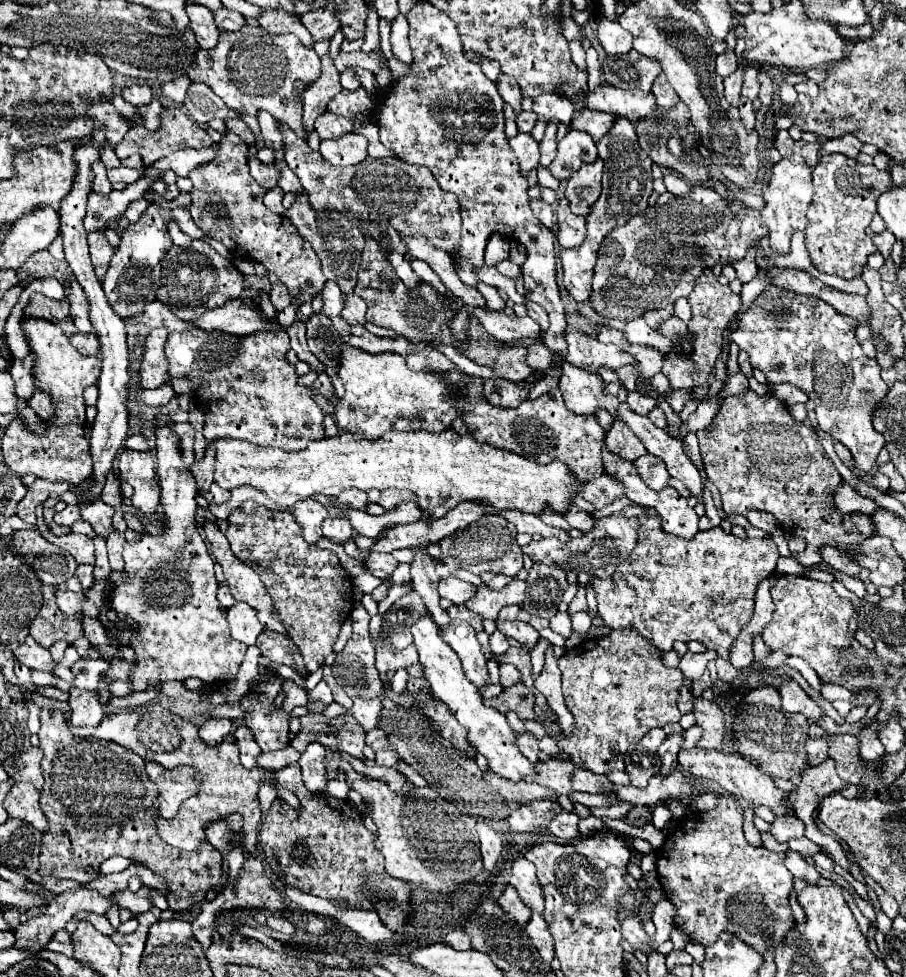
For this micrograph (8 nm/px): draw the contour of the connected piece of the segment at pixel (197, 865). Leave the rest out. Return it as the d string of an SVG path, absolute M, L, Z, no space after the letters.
M41 709L41 729L39 729L39 739L41 739L41 749L45 753L41 767L43 767L43 777L45 785L41 789L41 809L49 819L49 829L43 833L43 843L41 843L41 867L39 873L49 873L53 867L61 867L69 871L69 879L83 875L87 881L91 881L99 869L99 865L113 857L121 855L127 857L135 863L141 863L149 867L153 873L159 873L167 877L169 883L169 907L173 911L183 911L189 909L191 905L199 903L205 899L205 893L221 883L223 877L223 857L221 853L211 845L205 843L197 850L187 853L179 851L171 845L167 845L159 833L155 819L159 815L159 793L155 783L145 773L145 761L135 755L133 751L127 751L125 747L121 749L119 745L99 739L99 737L77 737L69 731L65 717L61 711L55 709Z

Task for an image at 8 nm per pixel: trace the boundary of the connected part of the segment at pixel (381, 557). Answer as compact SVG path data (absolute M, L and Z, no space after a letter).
M370 552L364 561L364 567L369 571L379 570L386 575L391 575L398 562L392 554L383 552Z

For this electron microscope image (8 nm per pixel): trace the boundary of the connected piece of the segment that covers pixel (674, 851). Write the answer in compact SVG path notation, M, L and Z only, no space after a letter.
M729 795L721 797L721 803L713 811L695 813L685 819L665 845L657 851L657 873L663 891L677 909L675 925L695 943L709 947L719 933L727 931L753 949L757 949L765 961L773 959L773 949L793 929L795 917L789 905L789 893L793 889L793 875L785 867L785 853L769 851L767 847L753 847L743 833L743 807Z

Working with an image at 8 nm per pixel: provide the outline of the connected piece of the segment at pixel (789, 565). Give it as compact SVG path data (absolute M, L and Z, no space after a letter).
M780 556L777 561L776 569L778 572L782 572L784 574L800 575L804 573L802 567L792 556L789 557Z

